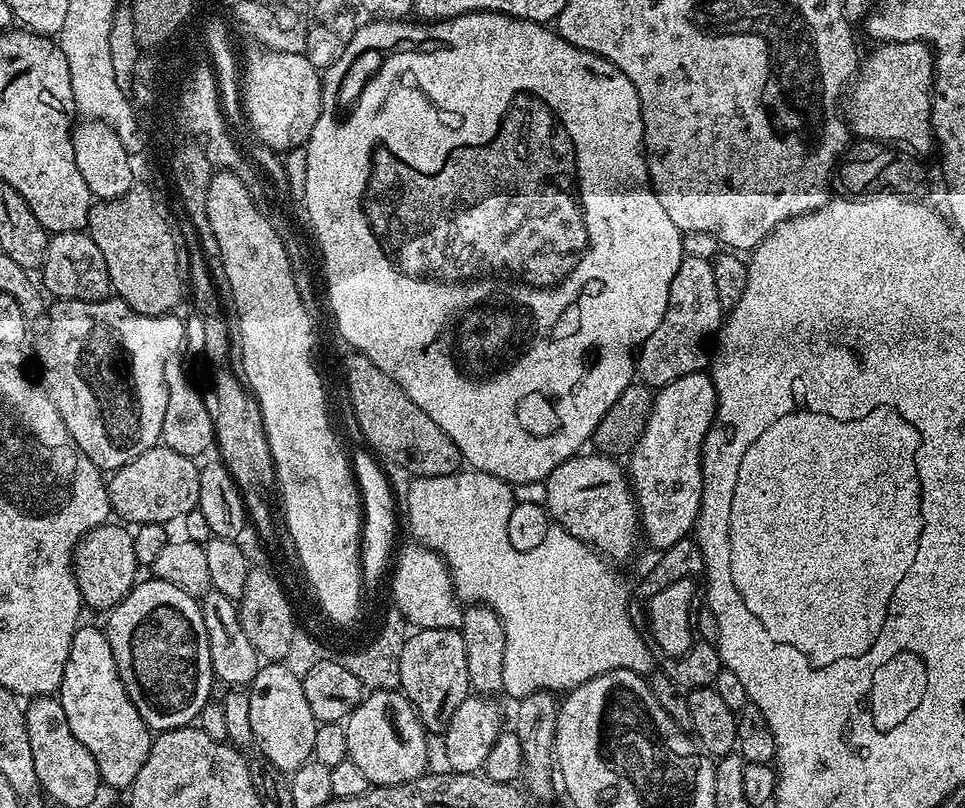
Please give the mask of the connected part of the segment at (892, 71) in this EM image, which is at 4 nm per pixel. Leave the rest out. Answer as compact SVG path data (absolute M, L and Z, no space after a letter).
M923 40L884 42L876 46L868 61L859 65L858 75L846 96L846 123L849 129L865 140L897 140L916 152L928 152L931 148L933 151L933 75L934 53Z

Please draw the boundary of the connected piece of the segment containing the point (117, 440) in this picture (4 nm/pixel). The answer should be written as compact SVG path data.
M109 298L106 300L62 300L57 299L55 303L47 309L46 323L48 322L48 333L44 336L44 341L40 344L40 368L44 371L44 380L42 379L43 387L46 389L48 397L54 402L54 406L58 410L58 414L62 414L62 422L66 422L66 430L70 430L70 438L74 438L74 442L84 453L93 460L98 467L102 470L115 470L120 467L126 466L132 459L138 458L146 450L150 450L151 447L159 445L161 443L160 431L162 430L162 422L166 418L166 402L168 401L168 387L166 386L166 374L170 367L170 361L172 355L175 354L179 348L183 349L186 344L186 324L183 319L179 320L179 315L169 314L167 316L147 316L146 314L138 314L131 306L125 302L125 300L119 298Z

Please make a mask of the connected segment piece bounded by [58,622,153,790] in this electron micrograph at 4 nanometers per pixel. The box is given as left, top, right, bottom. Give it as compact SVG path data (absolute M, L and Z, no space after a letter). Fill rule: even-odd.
M81 623L70 642L70 658L66 658L66 670L62 674L58 699L66 710L66 722L74 730L74 738L90 750L94 762L98 762L101 781L112 788L131 789L142 762L152 749L153 737L142 714L136 712L126 686L120 680L114 652L110 650L107 631Z

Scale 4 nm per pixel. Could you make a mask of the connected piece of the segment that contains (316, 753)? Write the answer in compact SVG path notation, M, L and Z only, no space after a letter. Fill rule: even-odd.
M378 688L369 691L343 723L317 723L312 754L322 766L331 768L343 760L352 760L366 774L369 785L401 784L429 771L428 740L430 736L424 731L424 723L404 693Z

